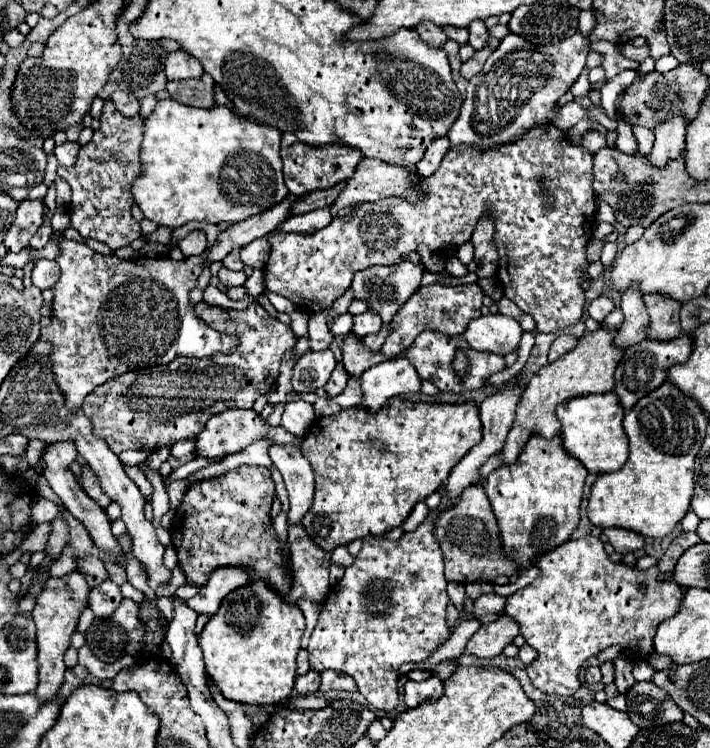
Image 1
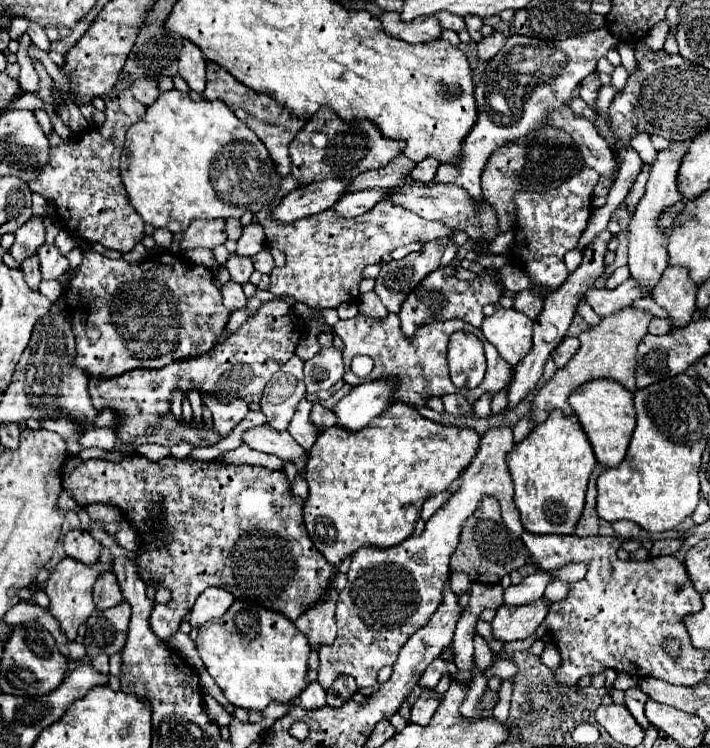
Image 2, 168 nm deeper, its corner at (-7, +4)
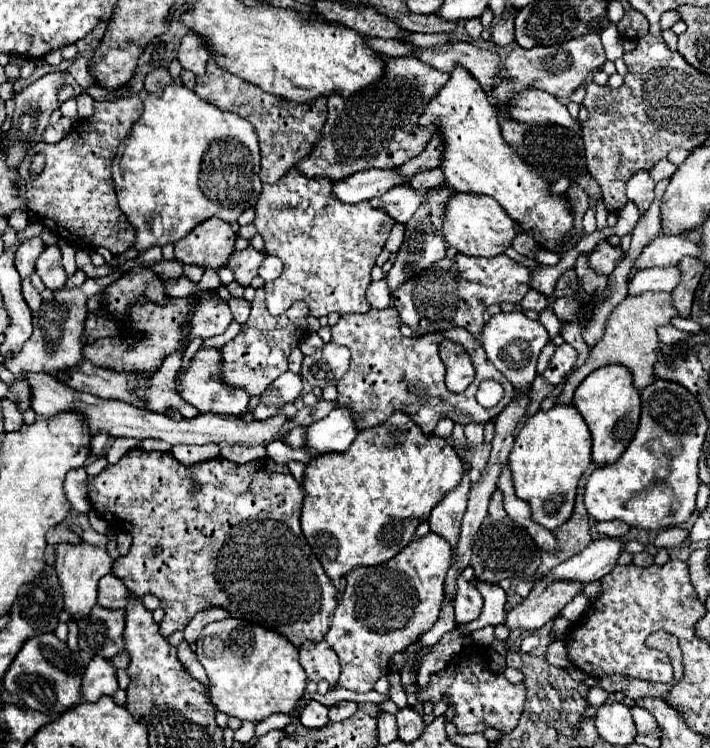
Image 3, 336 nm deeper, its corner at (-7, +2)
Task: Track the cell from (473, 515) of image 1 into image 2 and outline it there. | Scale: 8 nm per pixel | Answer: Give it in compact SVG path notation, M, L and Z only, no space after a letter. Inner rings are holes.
M485 496L479 502L479 508L467 522L463 524L461 540L457 546L457 552L451 558L451 570L453 572L467 572L471 580L481 584L497 584L505 574L511 574L513 570L519 570L529 562L529 552L521 538L515 538L513 532L503 526L499 502L493 496Z

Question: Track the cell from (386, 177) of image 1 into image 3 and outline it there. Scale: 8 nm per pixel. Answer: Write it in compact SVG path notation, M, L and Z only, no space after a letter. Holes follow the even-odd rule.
M453 192L445 204L443 212L443 238L457 252L467 256L485 256L493 258L503 254L515 238L515 220L491 198L475 192Z

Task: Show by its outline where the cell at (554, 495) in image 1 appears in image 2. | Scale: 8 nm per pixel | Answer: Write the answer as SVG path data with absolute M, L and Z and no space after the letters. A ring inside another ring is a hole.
M553 410L543 424L535 426L533 432L507 454L521 524L533 534L573 534L583 510L587 480L597 462L577 420L575 414L565 416L561 410Z

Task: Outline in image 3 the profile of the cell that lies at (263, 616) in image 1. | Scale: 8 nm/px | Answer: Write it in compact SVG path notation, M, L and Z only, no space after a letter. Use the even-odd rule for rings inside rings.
M225 618L219 622L211 622L203 628L199 640L195 642L195 652L209 676L211 700L227 716L235 716L239 720L261 722L275 712L291 712L305 692L307 674L303 672L303 666L299 664L299 650L279 632L267 630L259 624L239 620L239 618Z

